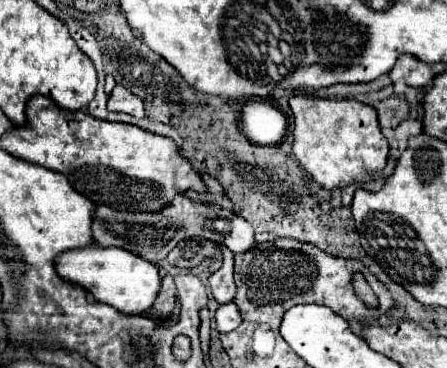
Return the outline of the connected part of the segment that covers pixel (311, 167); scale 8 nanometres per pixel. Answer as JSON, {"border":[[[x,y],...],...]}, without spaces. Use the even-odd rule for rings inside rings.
{"border":[[[295,95],[289,99],[295,117],[293,155],[327,191],[371,179],[371,171],[383,171],[387,165],[389,143],[383,137],[377,113],[371,105],[353,99],[313,99]]]}

